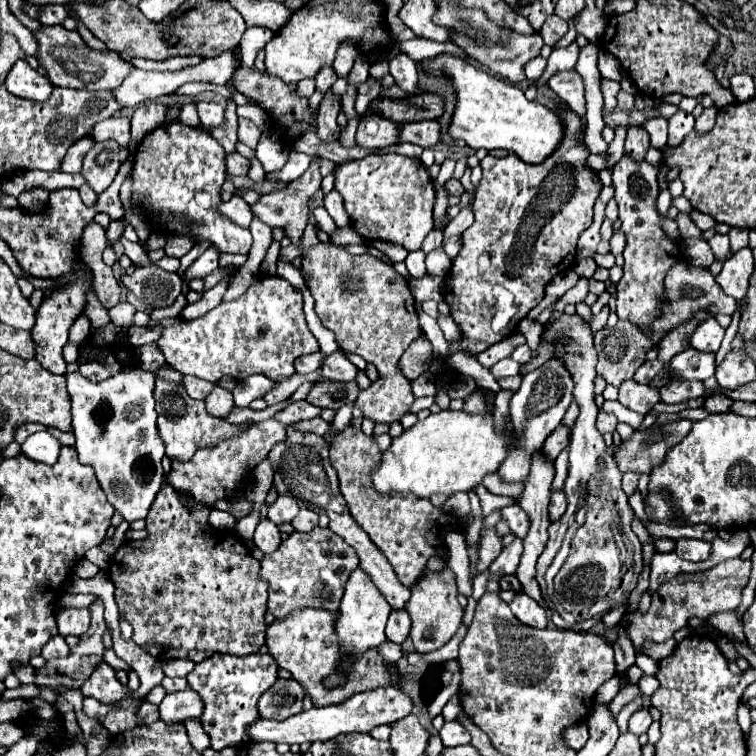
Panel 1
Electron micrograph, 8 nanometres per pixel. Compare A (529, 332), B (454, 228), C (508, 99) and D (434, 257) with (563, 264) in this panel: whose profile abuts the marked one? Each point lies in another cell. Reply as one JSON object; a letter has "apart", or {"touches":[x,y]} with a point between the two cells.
{"A":{"touches":[520,320]},"B":{"touches":[474,218]},"C":{"touches":[548,156]},"D":{"touches":[449,269]}}

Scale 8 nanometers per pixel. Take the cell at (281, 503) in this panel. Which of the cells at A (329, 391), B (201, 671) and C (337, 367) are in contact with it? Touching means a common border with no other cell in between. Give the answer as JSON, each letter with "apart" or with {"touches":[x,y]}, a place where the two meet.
{"A":"apart","B":"apart","C":"apart"}

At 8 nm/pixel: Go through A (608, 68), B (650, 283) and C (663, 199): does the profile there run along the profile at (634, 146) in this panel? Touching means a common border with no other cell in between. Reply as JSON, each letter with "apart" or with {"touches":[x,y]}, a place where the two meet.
{"A":"apart","B":{"touches":[632,158]},"C":"apart"}

